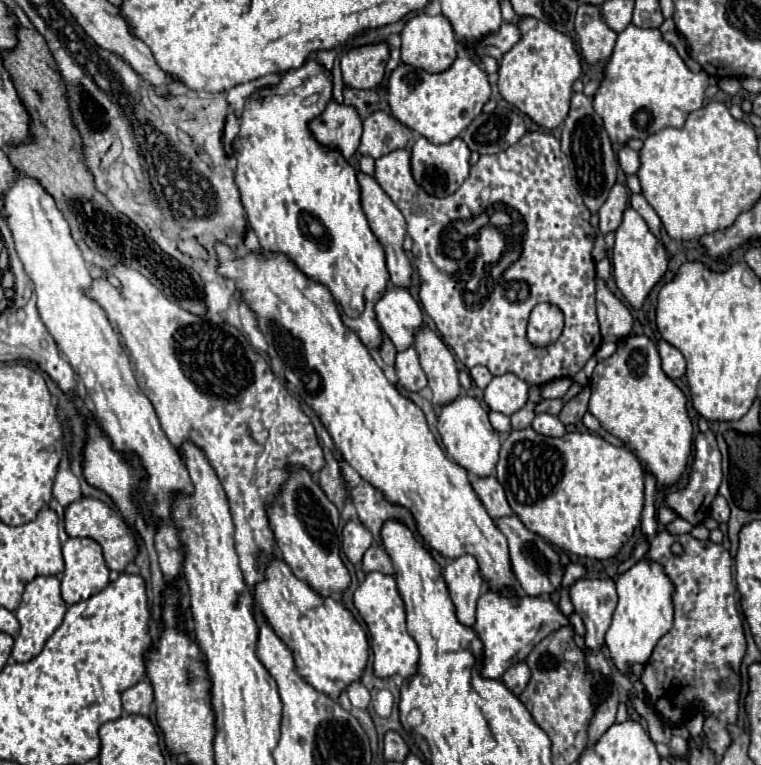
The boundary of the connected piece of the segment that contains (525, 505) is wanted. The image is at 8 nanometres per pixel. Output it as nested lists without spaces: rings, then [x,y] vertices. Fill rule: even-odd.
[[[531,426],[513,430],[501,444],[495,478],[505,488],[511,510],[519,516],[527,530],[579,558],[613,558],[623,548],[623,544],[629,542],[641,522],[643,468],[639,460],[627,448],[613,446],[589,432],[571,432],[561,438],[549,438],[537,434]]]

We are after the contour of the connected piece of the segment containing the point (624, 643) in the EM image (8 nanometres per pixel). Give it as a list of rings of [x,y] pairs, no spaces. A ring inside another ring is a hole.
[[[641,560],[631,570],[617,578],[619,604],[613,614],[613,622],[605,634],[605,644],[613,666],[627,678],[631,678],[633,664],[645,664],[657,644],[657,640],[673,626],[673,584],[659,564]]]

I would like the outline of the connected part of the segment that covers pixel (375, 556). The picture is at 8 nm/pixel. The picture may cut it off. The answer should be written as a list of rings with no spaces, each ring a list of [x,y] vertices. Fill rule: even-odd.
[[[373,544],[363,556],[363,572],[373,572],[373,570],[377,570],[381,574],[387,574],[387,576],[395,574],[391,558],[387,556],[385,548],[379,546],[379,544]]]

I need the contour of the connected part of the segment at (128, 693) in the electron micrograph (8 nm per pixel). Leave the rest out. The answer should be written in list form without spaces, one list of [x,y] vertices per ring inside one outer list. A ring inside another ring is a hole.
[[[141,680],[139,684],[127,688],[121,694],[121,700],[123,700],[123,710],[127,714],[147,716],[151,710],[151,704],[153,704],[153,688],[147,680]]]

